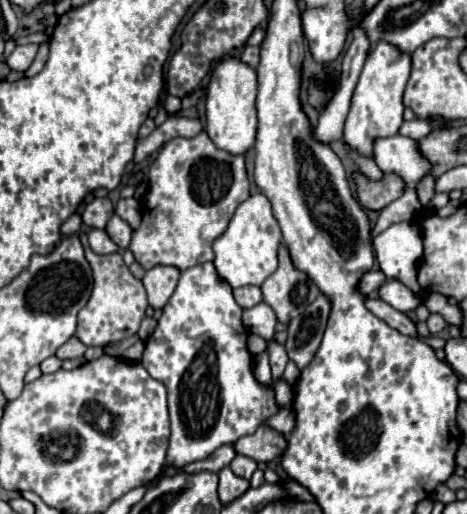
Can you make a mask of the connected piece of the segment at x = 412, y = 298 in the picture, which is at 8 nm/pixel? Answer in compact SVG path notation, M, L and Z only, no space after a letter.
M398 280L382 284L380 298L400 312L414 312L424 302L424 294L420 294L420 296L414 294L408 286L404 286Z

